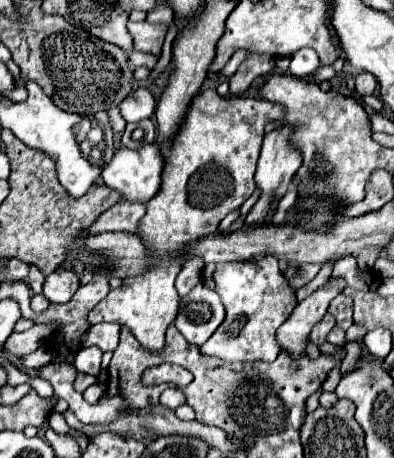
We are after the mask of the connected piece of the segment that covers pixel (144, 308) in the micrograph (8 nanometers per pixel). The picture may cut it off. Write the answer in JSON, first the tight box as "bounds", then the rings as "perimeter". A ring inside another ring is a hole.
{"bounds":[88,89,284,353],"perimeter":[[[214,89],[212,93],[202,91],[190,103],[184,123],[178,127],[178,133],[160,145],[160,153],[164,157],[164,173],[162,173],[162,187],[156,197],[152,197],[146,207],[146,217],[142,217],[140,235],[150,249],[152,269],[138,277],[124,279],[122,287],[112,289],[104,301],[100,301],[88,315],[88,323],[118,323],[128,327],[132,335],[140,341],[140,345],[152,353],[162,353],[166,343],[166,329],[174,323],[180,297],[174,287],[174,279],[180,273],[182,265],[178,263],[180,251],[186,247],[190,239],[200,239],[208,233],[218,231],[218,223],[232,211],[236,211],[256,189],[254,173],[256,163],[264,139],[264,127],[270,121],[280,121],[284,117],[284,107],[266,99],[256,97],[220,97]]]}

